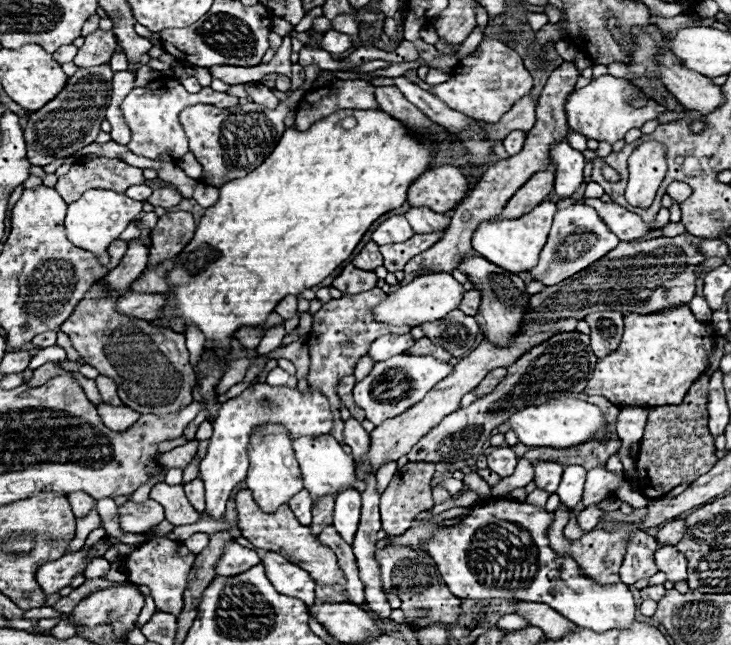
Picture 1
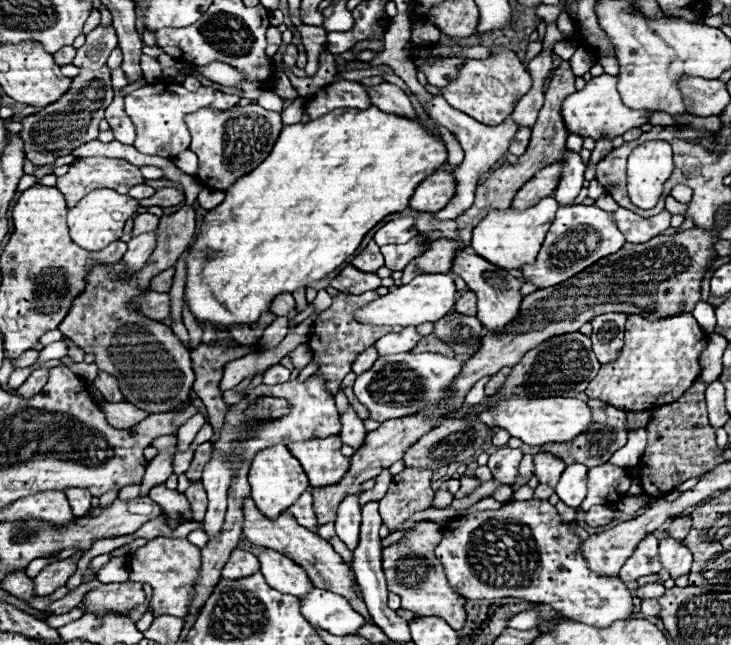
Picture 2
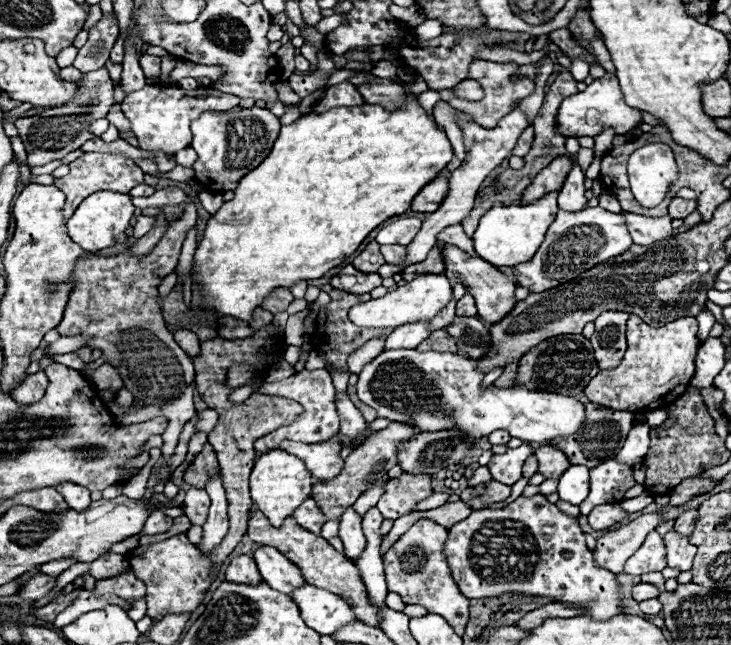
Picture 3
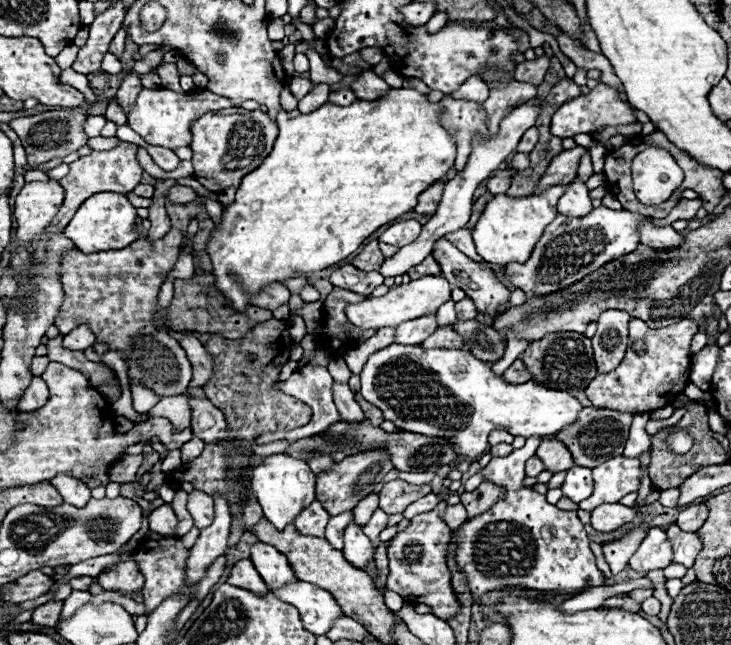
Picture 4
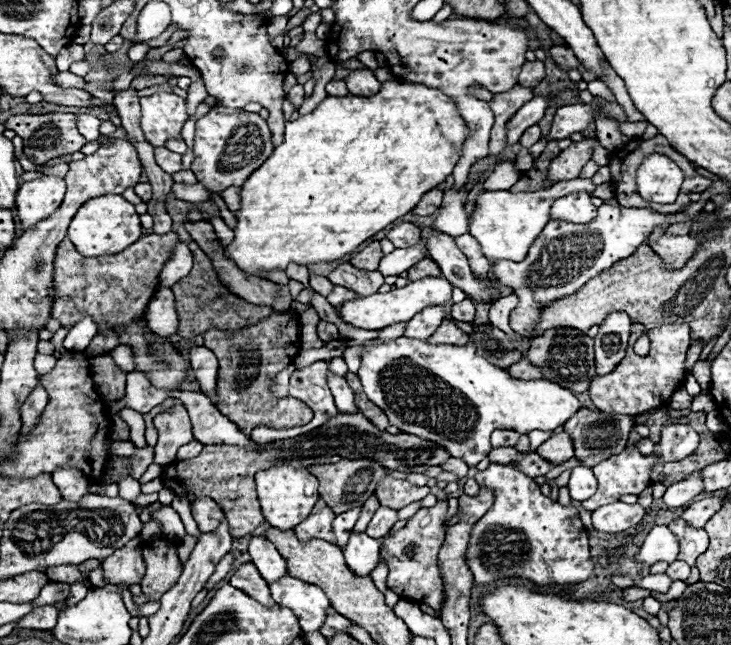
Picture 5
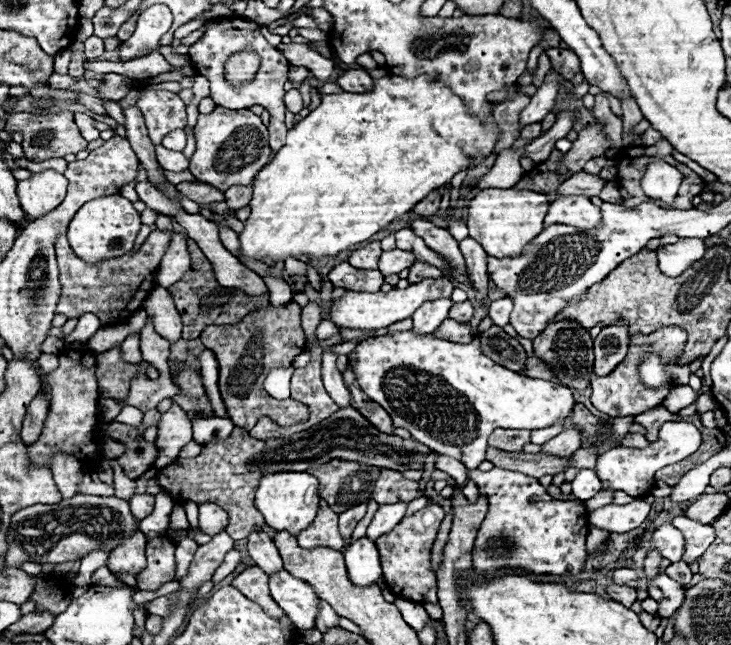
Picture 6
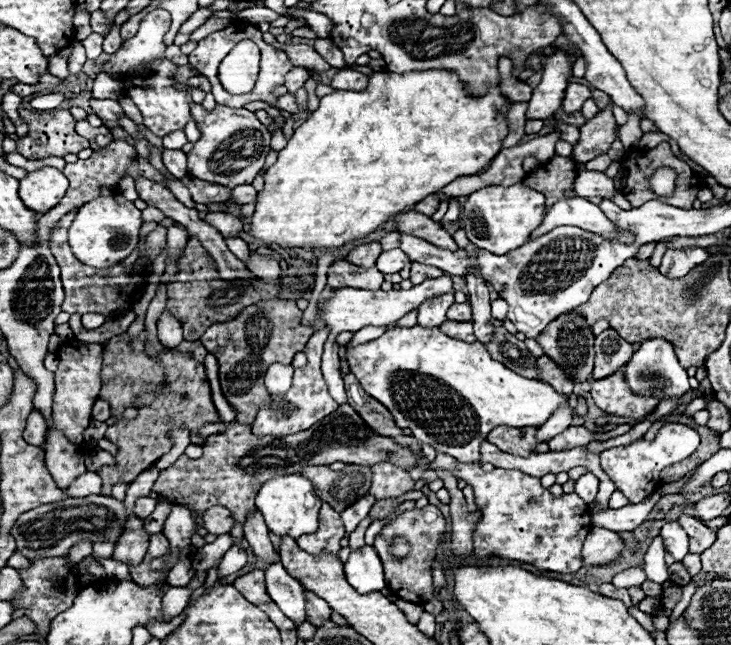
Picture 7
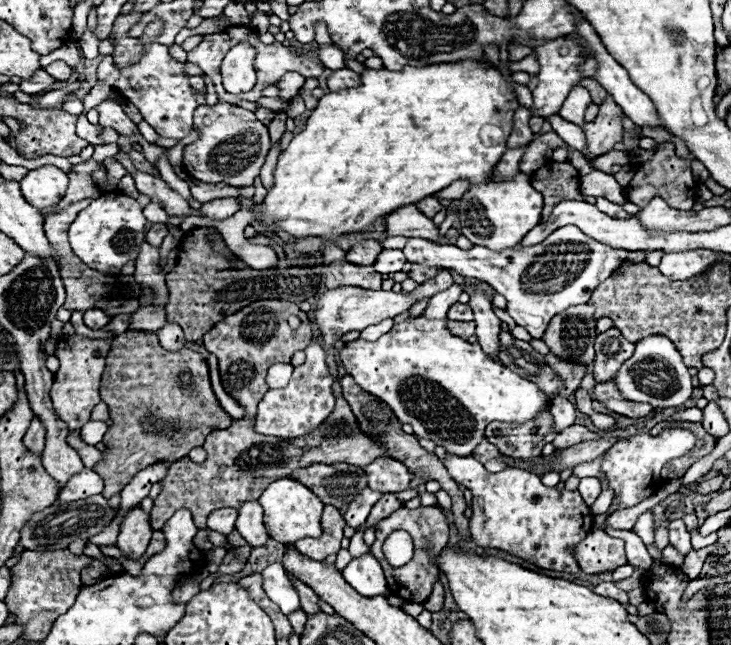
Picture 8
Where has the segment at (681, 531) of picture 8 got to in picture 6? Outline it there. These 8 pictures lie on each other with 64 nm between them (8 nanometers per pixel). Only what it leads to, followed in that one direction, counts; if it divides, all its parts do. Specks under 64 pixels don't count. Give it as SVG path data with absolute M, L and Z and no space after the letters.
M662 524L654 532L650 540L650 548L656 548L670 562L678 562L684 556L684 536L672 524Z

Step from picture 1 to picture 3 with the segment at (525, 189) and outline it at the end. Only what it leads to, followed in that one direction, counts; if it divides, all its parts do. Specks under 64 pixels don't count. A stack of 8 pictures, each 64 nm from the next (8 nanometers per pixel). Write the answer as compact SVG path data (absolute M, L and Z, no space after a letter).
M572 154L558 156L558 158L556 158L554 162L550 162L550 166L544 168L544 170L534 178L534 182L526 188L526 192L522 194L522 202L532 202L532 200L542 198L542 196L548 194L548 192L560 190L562 184L566 182L566 176L568 176L568 172L570 172L572 166L574 166Z

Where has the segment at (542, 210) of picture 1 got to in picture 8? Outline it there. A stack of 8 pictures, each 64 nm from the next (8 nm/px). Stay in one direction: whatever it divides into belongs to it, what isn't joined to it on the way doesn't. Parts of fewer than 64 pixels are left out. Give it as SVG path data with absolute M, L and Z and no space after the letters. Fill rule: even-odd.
M474 60L422 68L406 66L398 72L366 68L362 86L322 96L304 132L296 134L288 150L280 154L274 170L274 188L262 202L262 226L268 232L280 226L294 238L320 236L322 240L338 240L342 234L372 226L400 206L416 204L454 180L468 179L470 188L458 200L462 234L472 244L482 244L496 252L512 248L540 222L542 194L532 188L530 174L524 172L510 180L492 180L491 174L508 148L506 142L484 142L480 132L484 126L498 126L510 134L516 108L520 108L520 102L500 70ZM592 170L590 174L580 178L580 192L584 192L584 196L606 196L608 200L614 200L618 204L628 202L624 188L614 180L614 176L600 170Z

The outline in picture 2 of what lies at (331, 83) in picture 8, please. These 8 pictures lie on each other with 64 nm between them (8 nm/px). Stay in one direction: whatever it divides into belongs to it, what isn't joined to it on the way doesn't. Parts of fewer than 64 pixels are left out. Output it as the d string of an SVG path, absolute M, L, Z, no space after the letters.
M384 82L384 84L378 84L378 86L368 86L366 90L368 90L372 104L378 106L380 110L390 112L390 114L402 114L402 116L408 116L408 118L418 116L402 88L390 84L390 82Z

